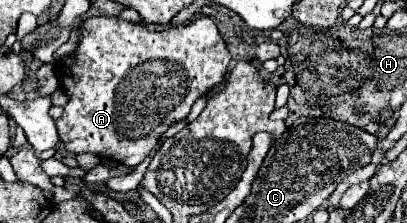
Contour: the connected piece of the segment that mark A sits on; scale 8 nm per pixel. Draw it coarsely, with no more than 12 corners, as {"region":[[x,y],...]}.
{"region":[[91,16],[57,60],[71,154],[141,164],[231,54],[209,16]]}

